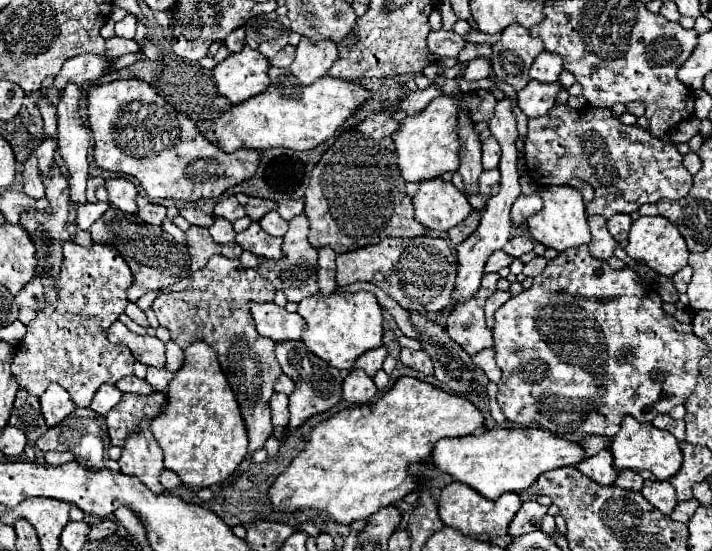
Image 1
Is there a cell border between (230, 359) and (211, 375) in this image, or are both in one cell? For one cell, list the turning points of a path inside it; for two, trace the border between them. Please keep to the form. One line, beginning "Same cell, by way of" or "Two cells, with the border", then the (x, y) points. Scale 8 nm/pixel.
Two cells, with the border (184, 351), (189, 346), (192, 346), (194, 341), (206, 342), (215, 351), (219, 366), (239, 403), (241, 416), (247, 429), (248, 446)

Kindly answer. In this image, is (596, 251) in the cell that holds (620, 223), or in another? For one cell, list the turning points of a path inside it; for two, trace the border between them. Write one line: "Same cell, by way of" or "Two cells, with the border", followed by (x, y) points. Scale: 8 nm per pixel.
Two cells, with the border (607, 219), (607, 226), (609, 232), (618, 243)

